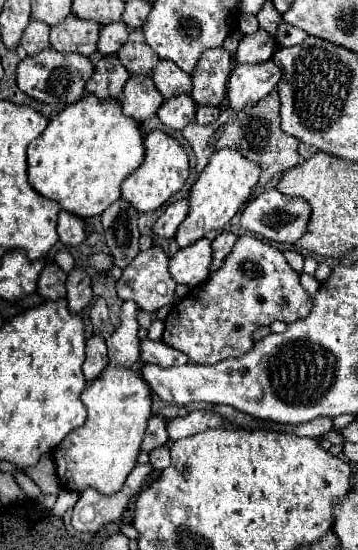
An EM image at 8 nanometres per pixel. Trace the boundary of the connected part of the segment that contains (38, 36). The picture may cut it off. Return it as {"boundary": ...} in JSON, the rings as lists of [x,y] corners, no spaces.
{"boundary":[[[37,19],[29,21],[29,25],[23,33],[23,39],[21,39],[21,45],[27,51],[27,55],[35,55],[39,51],[49,49],[49,31],[51,31],[51,27],[47,23],[41,23]]]}

